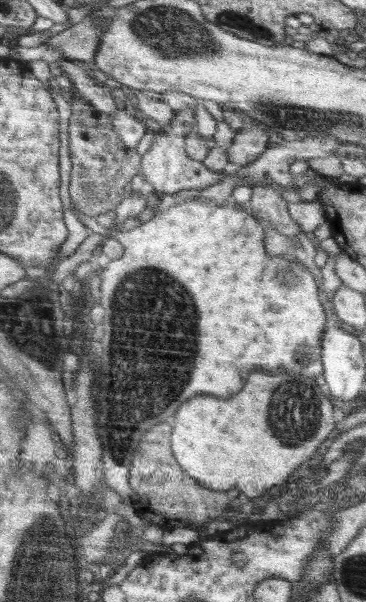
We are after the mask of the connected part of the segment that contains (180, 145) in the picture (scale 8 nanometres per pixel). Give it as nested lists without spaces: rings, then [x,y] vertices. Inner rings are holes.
[[[175,110],[173,119],[169,121],[169,125],[163,125],[160,130],[155,133],[151,147],[143,155],[141,173],[143,173],[143,177],[145,177],[145,189],[147,191],[155,191],[155,195],[157,195],[160,200],[165,200],[169,195],[173,195],[179,191],[203,189],[203,187],[215,185],[215,183],[219,183],[223,177],[226,177],[223,172],[211,171],[203,165],[203,162],[195,161],[187,156],[184,146],[185,135],[191,132],[198,132],[195,110]]]

